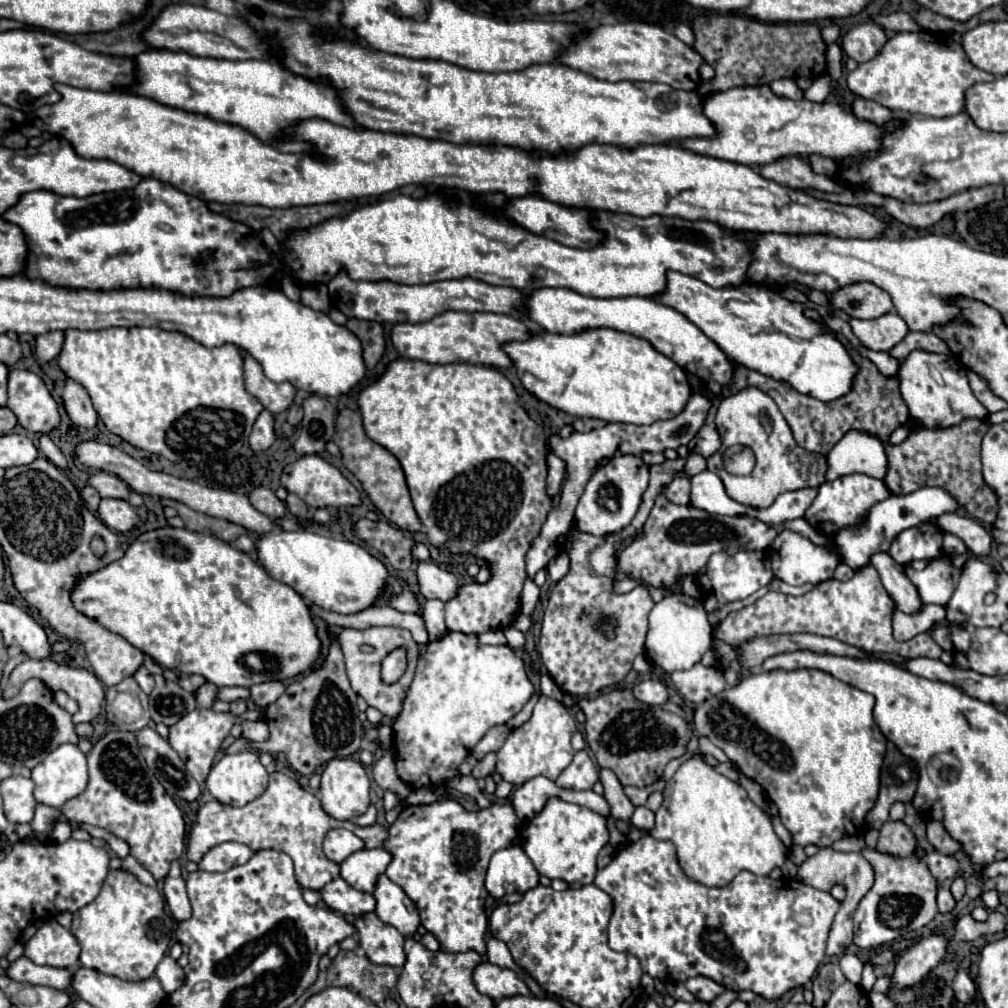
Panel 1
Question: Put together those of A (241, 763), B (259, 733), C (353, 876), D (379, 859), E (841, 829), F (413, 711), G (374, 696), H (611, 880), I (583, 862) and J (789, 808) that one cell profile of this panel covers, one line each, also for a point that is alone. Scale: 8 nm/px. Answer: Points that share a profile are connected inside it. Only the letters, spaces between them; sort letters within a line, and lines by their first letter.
A
B
C D
E J
F
G
H
I

